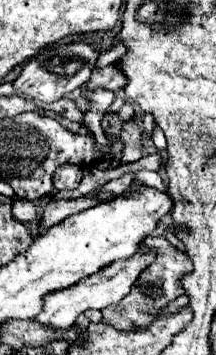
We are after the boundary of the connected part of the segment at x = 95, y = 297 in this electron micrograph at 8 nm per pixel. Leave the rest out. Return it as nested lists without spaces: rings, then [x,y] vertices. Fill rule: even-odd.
[[[137,252],[133,254],[133,258],[129,260],[123,260],[123,262],[113,262],[111,266],[103,268],[101,272],[93,274],[93,276],[87,276],[83,278],[81,282],[65,288],[65,290],[55,290],[55,292],[49,292],[43,296],[43,310],[33,318],[37,322],[41,322],[43,326],[47,328],[53,328],[53,330],[69,330],[73,324],[75,324],[75,318],[79,314],[83,314],[85,310],[89,308],[107,308],[111,304],[117,304],[125,294],[129,294],[133,282],[137,280],[137,276],[153,262],[153,252]]]

